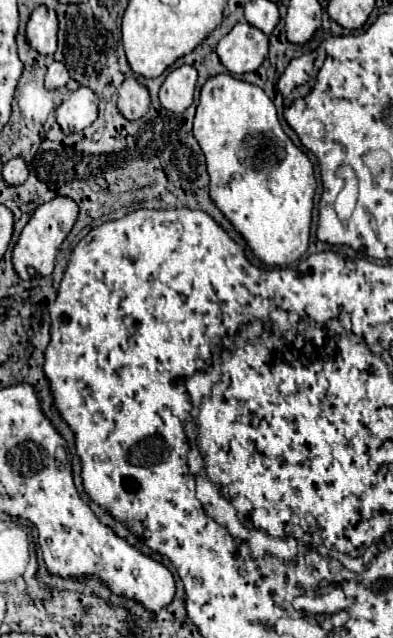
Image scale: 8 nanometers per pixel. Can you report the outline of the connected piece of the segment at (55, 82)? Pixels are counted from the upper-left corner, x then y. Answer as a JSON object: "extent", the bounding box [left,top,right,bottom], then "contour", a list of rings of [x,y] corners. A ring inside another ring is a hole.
{"extent":[46,60,68,88],"contour":[[[52,60],[48,64],[48,72],[46,72],[46,88],[64,88],[68,82],[68,70],[64,64]]]}

